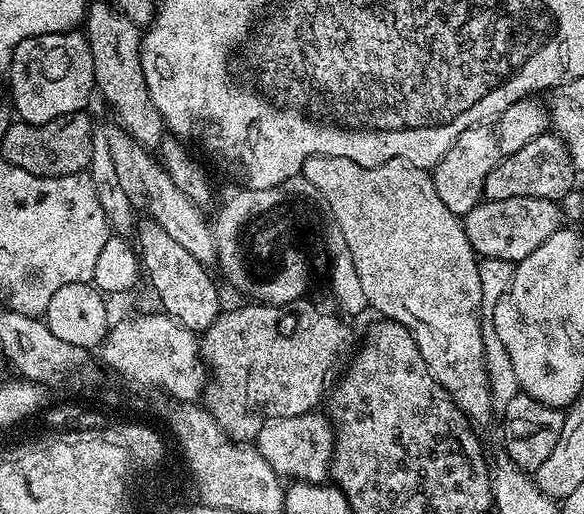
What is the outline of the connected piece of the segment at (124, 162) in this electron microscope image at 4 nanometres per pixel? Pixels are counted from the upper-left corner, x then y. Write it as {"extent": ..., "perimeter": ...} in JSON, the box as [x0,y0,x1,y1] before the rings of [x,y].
{"extent":[106,125,216,265],"perimeter":[[[118,125],[108,126],[106,132],[109,139],[110,156],[113,157],[114,168],[117,169],[118,181],[129,197],[134,210],[152,219],[173,241],[177,241],[197,261],[204,265],[211,265],[216,262],[215,257],[215,232],[212,224],[203,217],[200,208],[169,177],[169,173],[161,165],[160,160],[152,155],[148,148],[141,146],[133,136],[128,135]]]}

